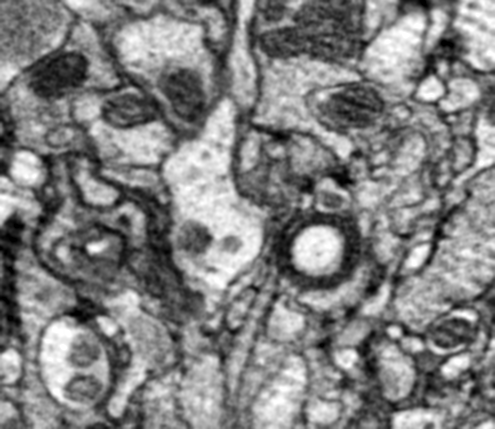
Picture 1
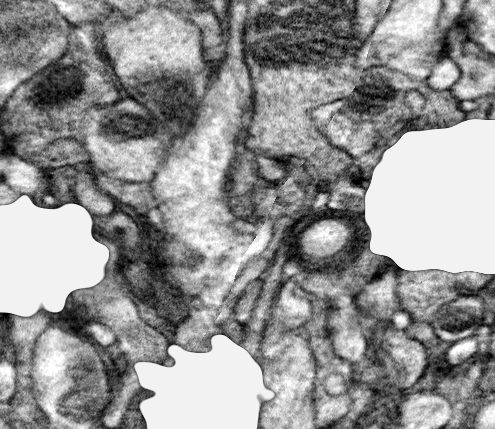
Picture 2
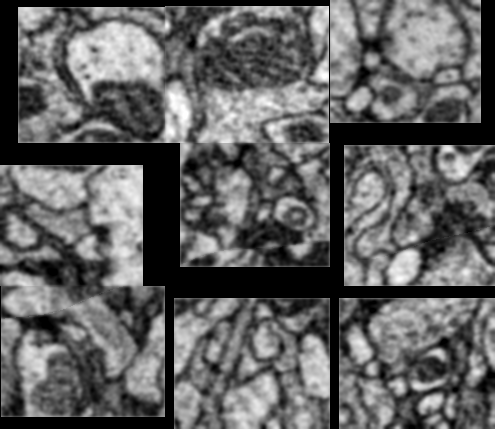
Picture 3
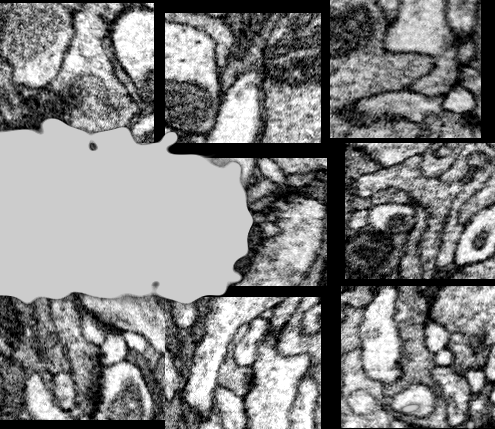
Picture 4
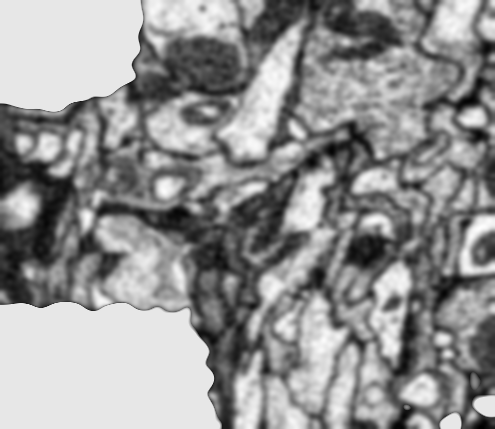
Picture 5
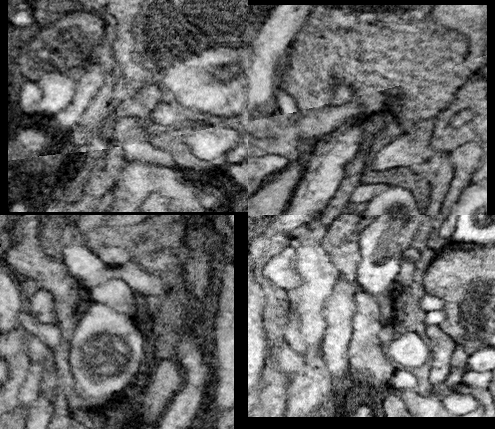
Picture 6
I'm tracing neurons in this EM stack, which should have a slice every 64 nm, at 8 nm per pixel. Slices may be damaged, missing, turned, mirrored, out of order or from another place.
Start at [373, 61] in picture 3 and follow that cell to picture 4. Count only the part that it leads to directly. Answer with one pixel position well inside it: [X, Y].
[467, 52]

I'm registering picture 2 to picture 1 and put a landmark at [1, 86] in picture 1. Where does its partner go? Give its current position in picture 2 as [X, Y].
[1, 99]

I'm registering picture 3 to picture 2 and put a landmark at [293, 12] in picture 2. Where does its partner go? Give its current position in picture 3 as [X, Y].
[248, 37]

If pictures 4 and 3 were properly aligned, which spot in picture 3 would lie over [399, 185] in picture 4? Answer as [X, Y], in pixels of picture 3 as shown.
[302, 182]

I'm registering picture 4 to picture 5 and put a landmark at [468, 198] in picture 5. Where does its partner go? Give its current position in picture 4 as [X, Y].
[494, 180]

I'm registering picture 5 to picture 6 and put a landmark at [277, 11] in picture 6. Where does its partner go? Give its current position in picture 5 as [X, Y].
[282, 37]

